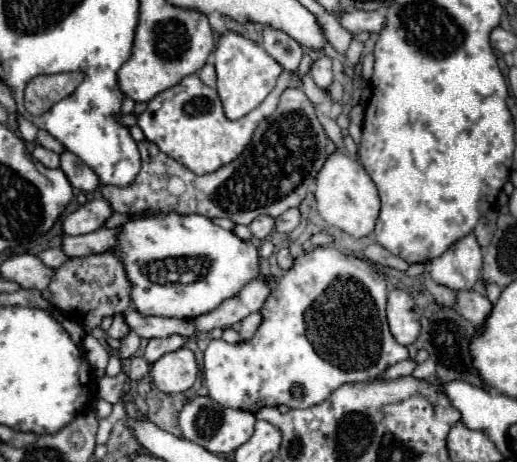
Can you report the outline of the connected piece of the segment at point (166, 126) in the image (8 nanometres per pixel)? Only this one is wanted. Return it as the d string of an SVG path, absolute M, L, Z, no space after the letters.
M284 72L276 88L266 96L266 100L258 108L254 108L252 112L248 112L248 116L242 116L240 120L228 120L224 116L222 102L216 90L202 84L202 80L196 74L192 74L176 86L154 96L146 104L146 110L138 114L138 126L142 128L144 136L150 142L154 142L166 156L184 164L194 174L202 176L208 172L216 172L216 168L230 164L232 160L236 160L236 156L240 156L240 152L244 152L248 140L252 140L256 132L256 124L260 124L264 116L270 116L276 110L276 100L280 98L280 92L284 92L284 88L288 86L302 86L302 76L304 72Z

